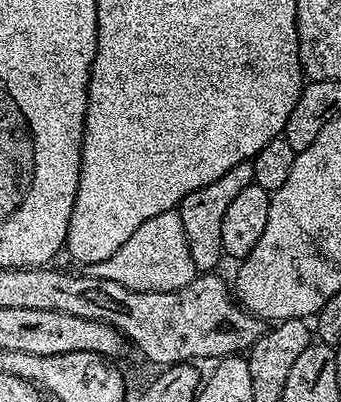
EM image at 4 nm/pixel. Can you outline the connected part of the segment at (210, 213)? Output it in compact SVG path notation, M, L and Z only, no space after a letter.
M243 160L238 166L230 166L222 178L214 178L210 186L202 186L186 198L178 206L182 218L182 230L186 230L186 242L190 246L190 258L194 258L194 266L197 273L212 274L217 271L220 260L225 259L224 247L222 246L222 217L226 214L230 202L234 202L235 196L246 186L254 182L254 166L251 160Z

